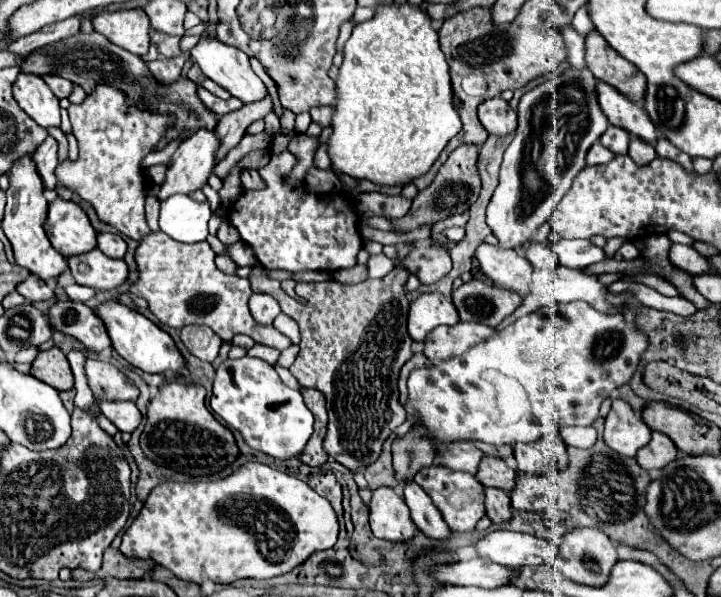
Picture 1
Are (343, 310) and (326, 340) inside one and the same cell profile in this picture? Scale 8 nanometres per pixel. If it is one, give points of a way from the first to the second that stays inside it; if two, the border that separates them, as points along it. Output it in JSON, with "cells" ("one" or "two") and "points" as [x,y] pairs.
{"cells":"one","points":[[337,314]]}

